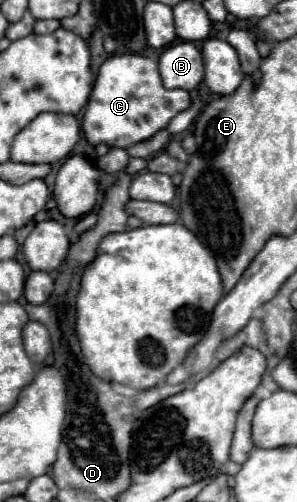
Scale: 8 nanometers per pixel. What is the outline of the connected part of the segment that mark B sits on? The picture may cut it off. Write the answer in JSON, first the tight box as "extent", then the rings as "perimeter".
{"extent":[158,41,204,91],"perimeter":[[[178,41],[170,45],[160,55],[158,69],[166,89],[192,91],[204,79],[202,55],[190,41]]]}

